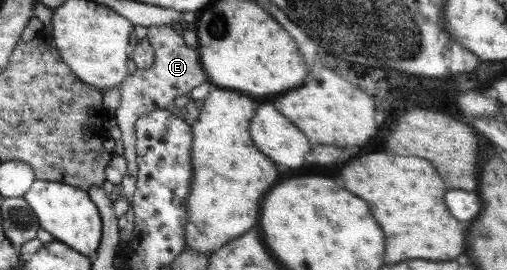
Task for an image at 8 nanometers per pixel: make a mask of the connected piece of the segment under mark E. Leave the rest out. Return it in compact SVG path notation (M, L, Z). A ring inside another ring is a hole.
M151 25L146 28L145 38L154 50L154 59L152 67L137 69L133 74L128 74L120 83L120 103L112 116L119 127L121 140L123 143L123 154L127 170L125 176L120 180L120 195L128 203L128 210L124 215L117 219L118 237L127 242L132 237L134 214L132 213L132 199L135 191L135 182L137 178L137 163L135 162L135 132L133 123L149 111L164 109L170 105L172 99L180 95L187 95L192 88L198 87L201 83L207 81L207 75L201 66L197 50L188 47L183 37L174 31L171 26Z

